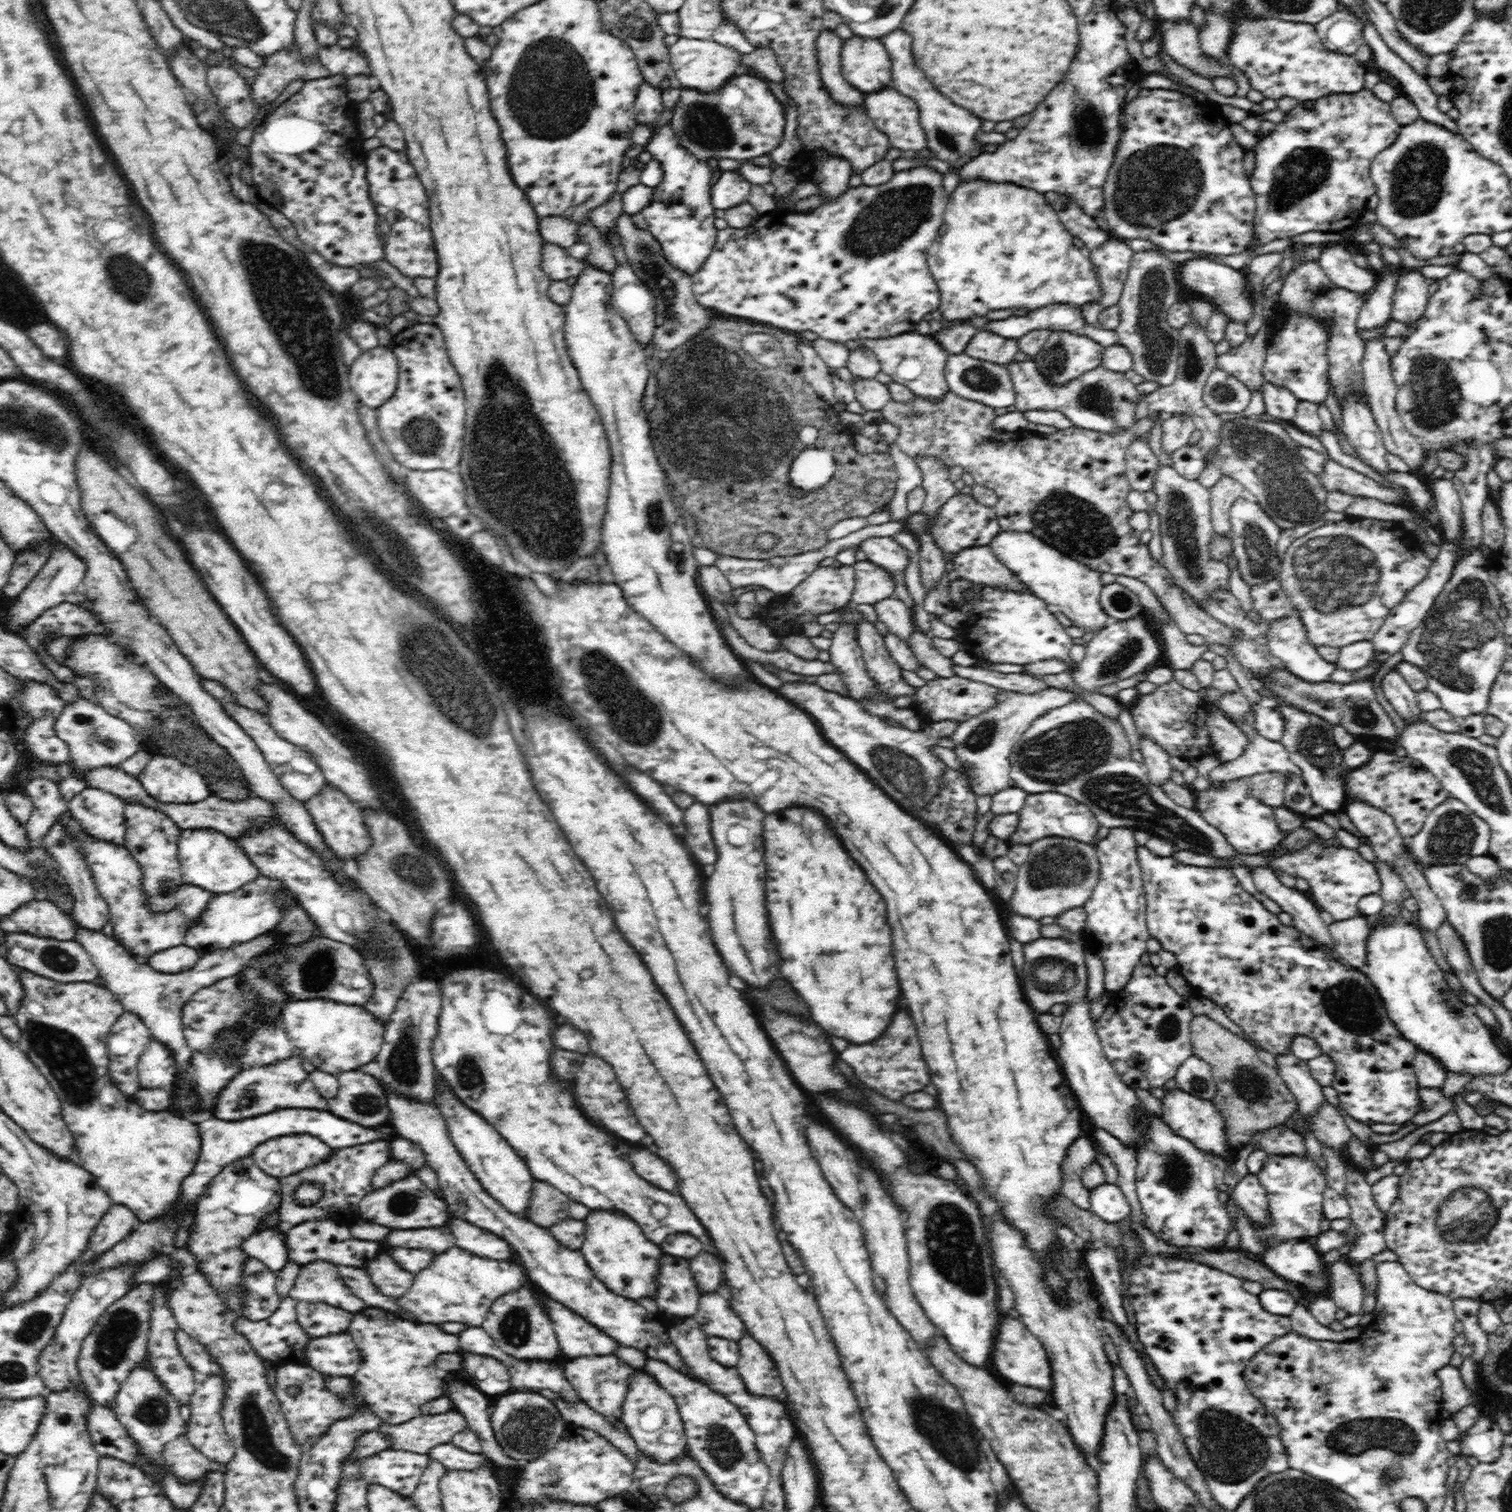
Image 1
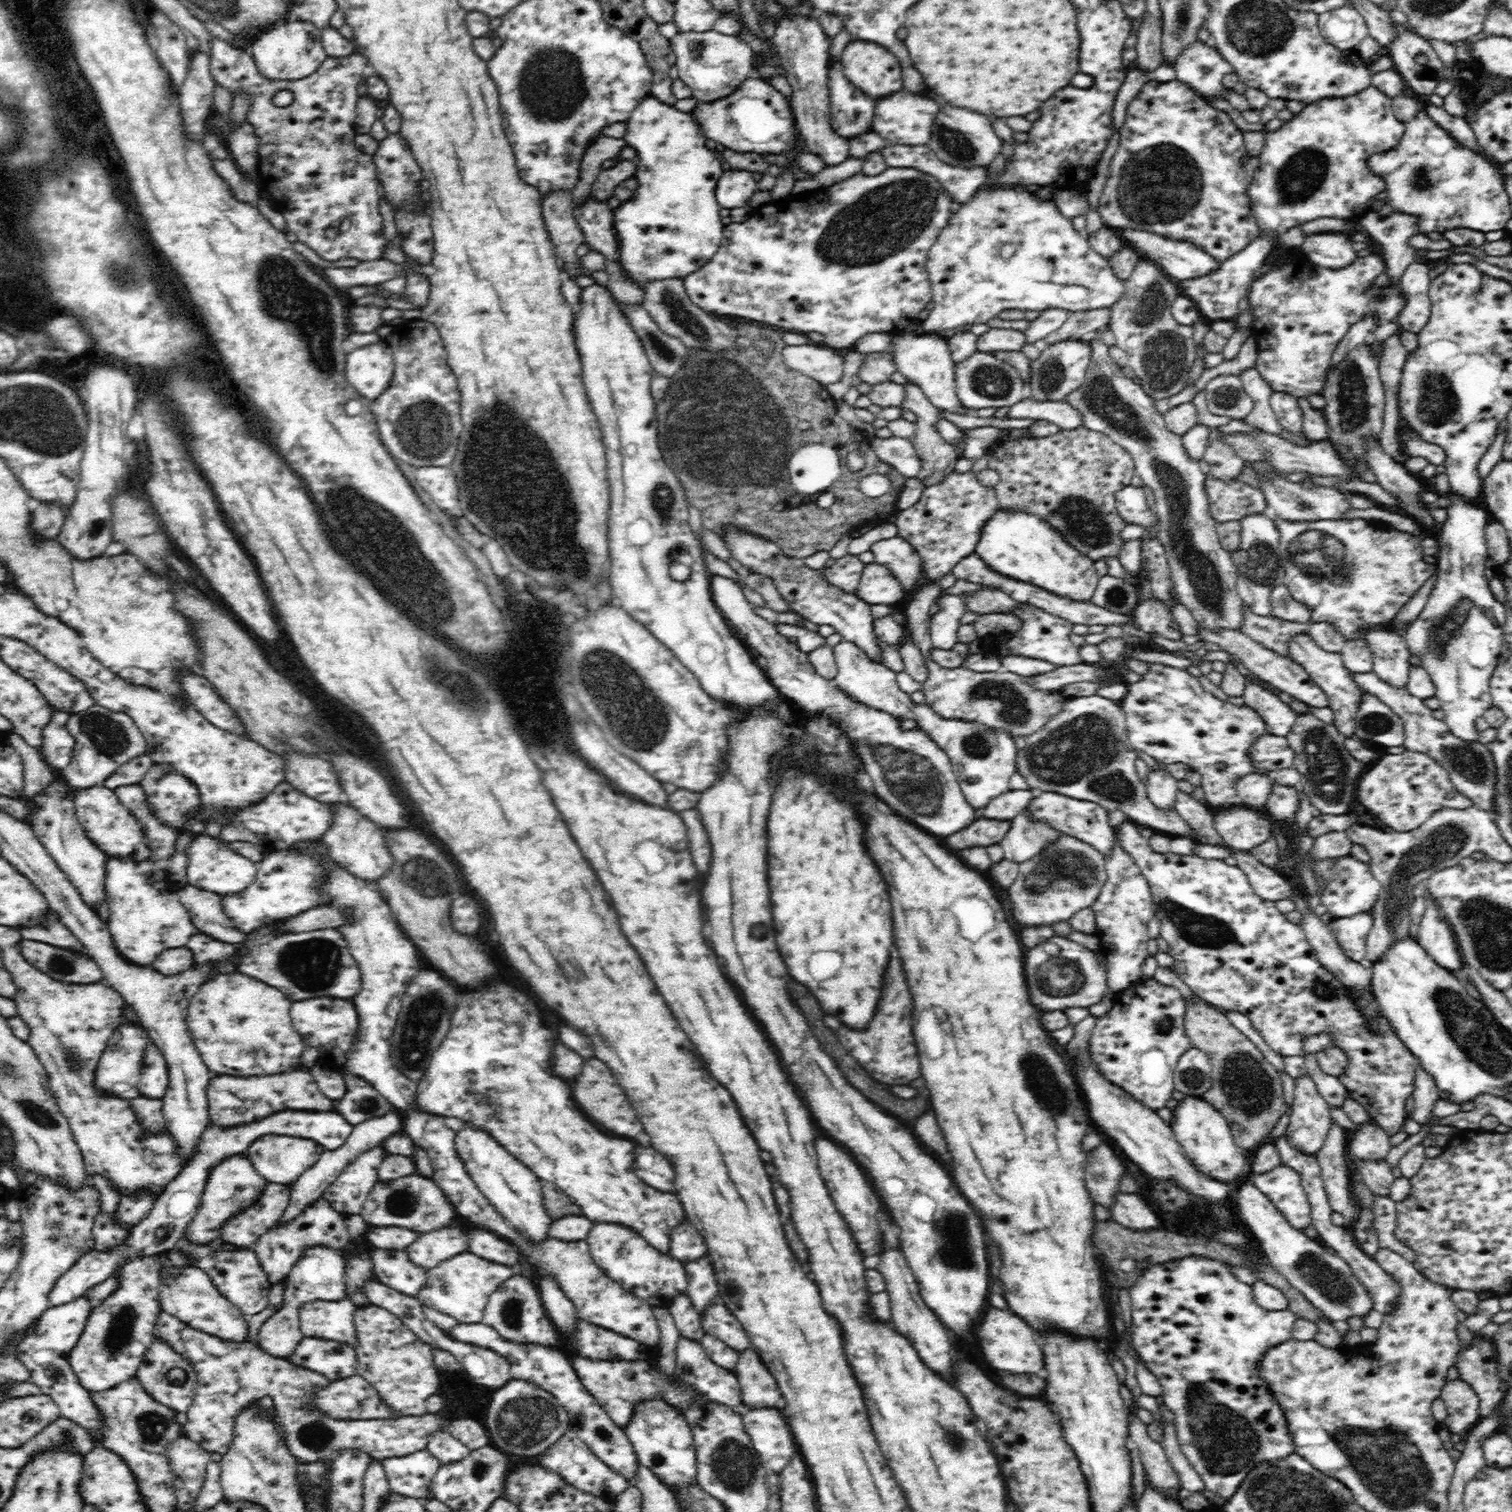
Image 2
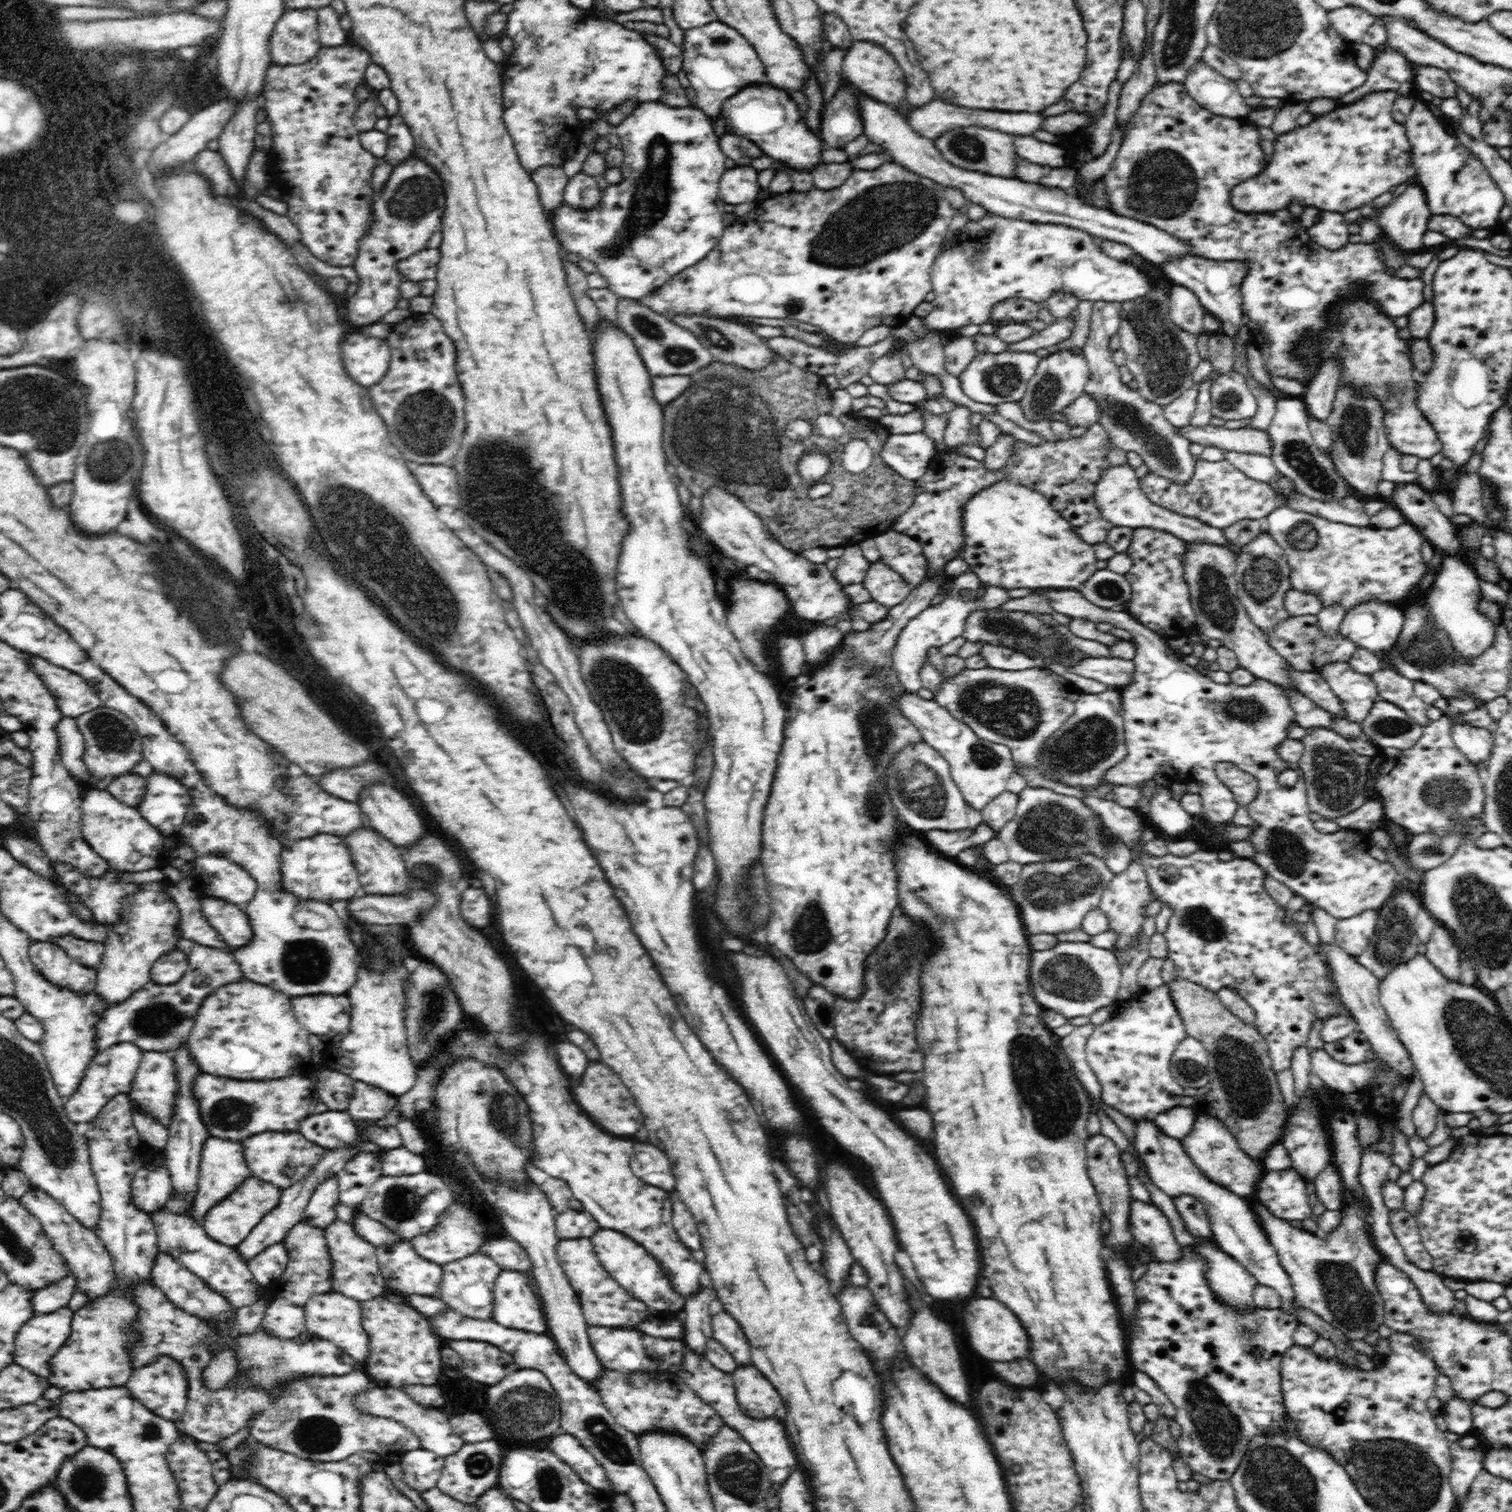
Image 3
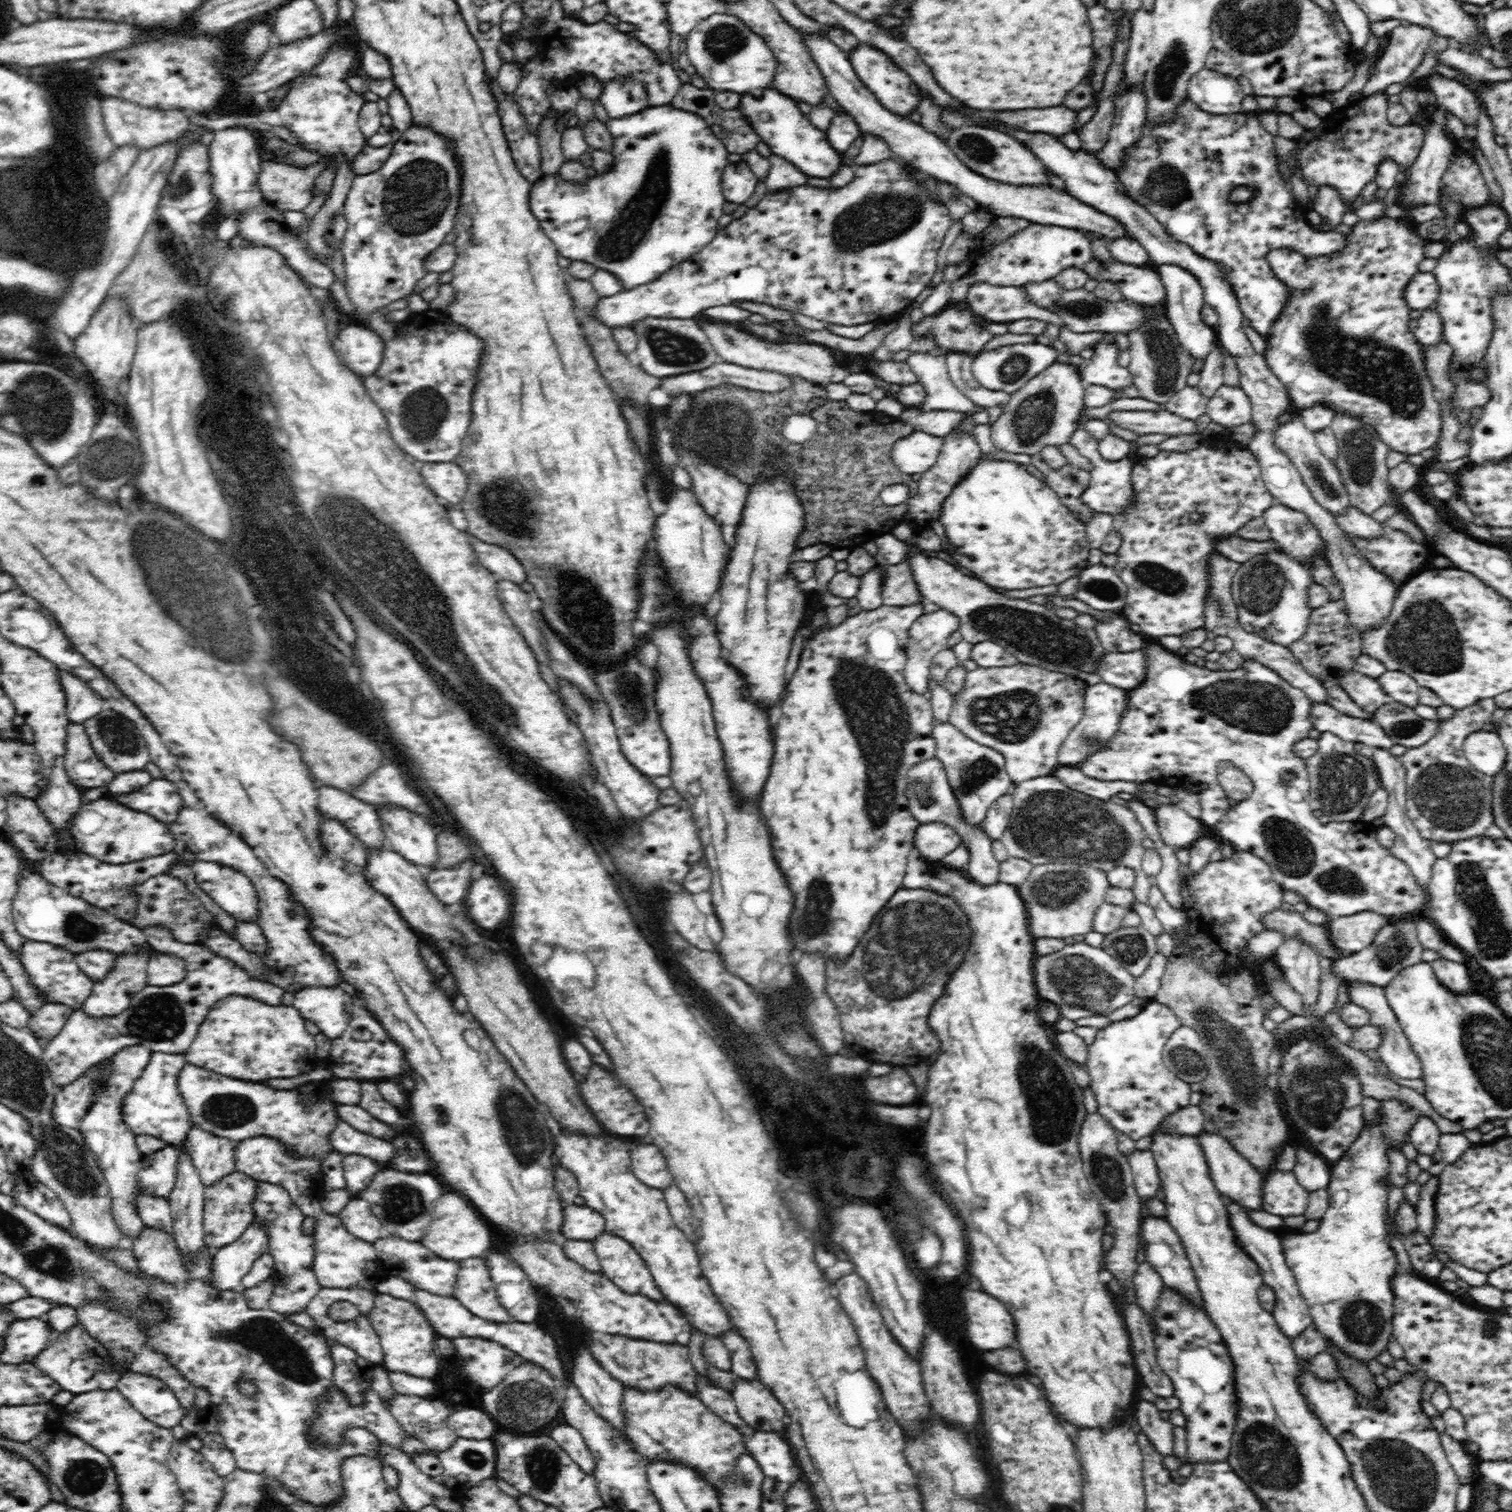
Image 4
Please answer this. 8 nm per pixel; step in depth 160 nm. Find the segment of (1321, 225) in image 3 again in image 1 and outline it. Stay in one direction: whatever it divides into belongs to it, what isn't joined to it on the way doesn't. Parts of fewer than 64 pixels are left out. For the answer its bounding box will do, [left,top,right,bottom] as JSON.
[1318,243,1379,296]

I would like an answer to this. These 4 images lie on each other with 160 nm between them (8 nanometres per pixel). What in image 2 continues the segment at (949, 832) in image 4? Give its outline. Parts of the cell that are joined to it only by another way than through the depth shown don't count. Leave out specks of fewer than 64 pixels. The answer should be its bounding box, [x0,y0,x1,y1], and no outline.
[944,817,1010,852]

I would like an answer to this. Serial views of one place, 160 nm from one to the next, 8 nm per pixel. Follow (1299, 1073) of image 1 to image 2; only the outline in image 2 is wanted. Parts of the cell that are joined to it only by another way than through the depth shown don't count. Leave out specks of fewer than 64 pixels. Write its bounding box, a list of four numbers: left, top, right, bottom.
[1284,1074,1333,1156]

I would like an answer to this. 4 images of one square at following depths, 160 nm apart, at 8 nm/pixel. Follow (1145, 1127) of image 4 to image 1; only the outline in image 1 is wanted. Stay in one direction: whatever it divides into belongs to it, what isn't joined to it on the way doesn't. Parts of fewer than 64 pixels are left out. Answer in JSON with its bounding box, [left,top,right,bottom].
[1094,964,1194,1090]

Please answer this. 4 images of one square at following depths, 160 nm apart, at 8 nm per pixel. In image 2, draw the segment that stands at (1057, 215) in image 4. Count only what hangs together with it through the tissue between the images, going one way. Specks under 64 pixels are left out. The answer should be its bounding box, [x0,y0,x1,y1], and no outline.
[1115,228,1220,282]

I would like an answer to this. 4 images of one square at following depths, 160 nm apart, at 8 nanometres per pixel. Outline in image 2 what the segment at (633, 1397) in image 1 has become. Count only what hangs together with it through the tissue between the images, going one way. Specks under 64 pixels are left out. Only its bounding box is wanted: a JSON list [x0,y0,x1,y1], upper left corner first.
[624,1397,698,1494]

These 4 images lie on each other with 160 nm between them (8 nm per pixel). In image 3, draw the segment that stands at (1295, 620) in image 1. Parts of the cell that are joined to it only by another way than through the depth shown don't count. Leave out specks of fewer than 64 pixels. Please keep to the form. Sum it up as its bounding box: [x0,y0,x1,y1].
[1317,662,1381,723]

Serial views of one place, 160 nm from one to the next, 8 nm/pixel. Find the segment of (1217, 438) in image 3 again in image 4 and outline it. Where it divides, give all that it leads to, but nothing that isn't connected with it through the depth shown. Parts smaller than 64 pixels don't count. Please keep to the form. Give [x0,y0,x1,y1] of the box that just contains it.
[1108,410,1196,436]

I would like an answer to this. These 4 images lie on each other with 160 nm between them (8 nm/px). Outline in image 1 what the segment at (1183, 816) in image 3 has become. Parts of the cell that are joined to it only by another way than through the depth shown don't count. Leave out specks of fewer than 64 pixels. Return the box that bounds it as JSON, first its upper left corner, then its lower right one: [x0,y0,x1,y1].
[1140,739,1172,787]

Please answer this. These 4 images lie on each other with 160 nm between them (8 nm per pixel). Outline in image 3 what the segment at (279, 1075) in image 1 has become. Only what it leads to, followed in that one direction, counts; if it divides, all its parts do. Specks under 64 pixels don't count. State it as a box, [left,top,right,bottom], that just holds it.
[192,1072,328,1142]

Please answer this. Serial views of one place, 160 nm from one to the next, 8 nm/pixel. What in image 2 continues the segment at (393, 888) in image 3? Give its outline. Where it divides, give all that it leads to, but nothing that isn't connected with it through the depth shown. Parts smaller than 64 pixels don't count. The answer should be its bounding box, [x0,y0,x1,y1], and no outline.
[321,802,393,880]

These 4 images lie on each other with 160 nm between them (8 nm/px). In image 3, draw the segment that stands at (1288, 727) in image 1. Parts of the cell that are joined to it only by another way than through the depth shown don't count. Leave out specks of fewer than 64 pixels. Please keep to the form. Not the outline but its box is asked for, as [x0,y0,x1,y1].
[1297,728,1373,819]

